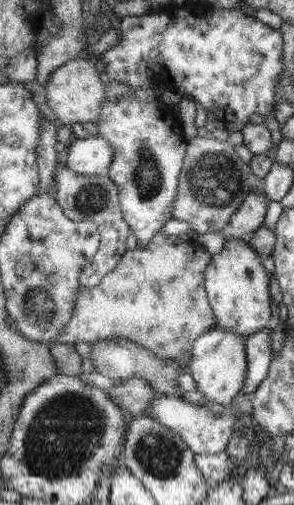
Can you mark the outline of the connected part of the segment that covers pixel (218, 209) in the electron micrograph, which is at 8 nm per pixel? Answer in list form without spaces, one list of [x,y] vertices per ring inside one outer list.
[[[195,136],[188,140],[183,173],[180,176],[178,195],[173,217],[186,221],[197,234],[224,230],[232,215],[242,205],[251,191],[254,177],[250,168],[234,152],[230,142],[219,141],[211,136]]]

